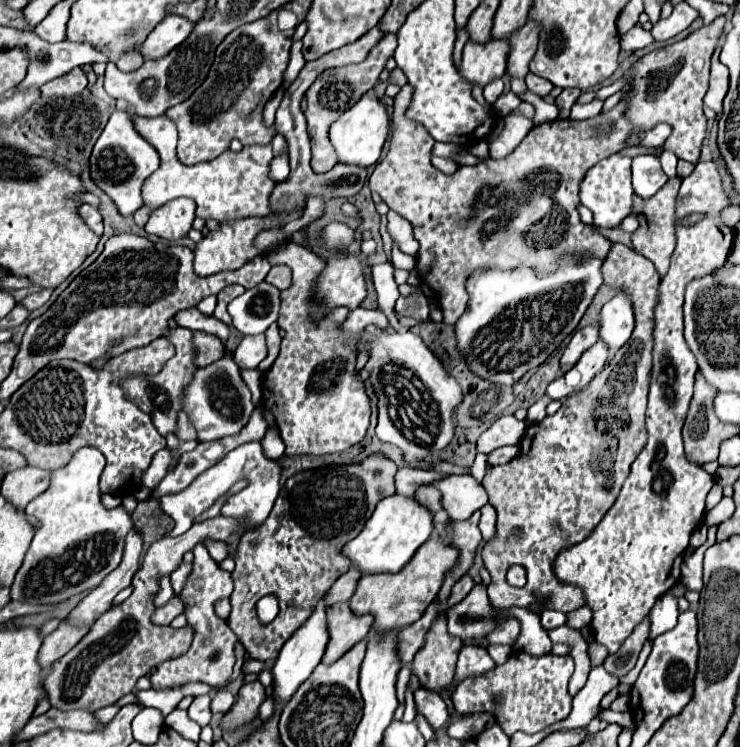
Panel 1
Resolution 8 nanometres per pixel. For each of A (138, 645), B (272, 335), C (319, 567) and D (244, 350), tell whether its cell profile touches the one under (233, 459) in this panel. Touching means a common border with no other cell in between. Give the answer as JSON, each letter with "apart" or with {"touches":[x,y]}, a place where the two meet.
{"A":{"touches":[233,520]},"B":"apart","C":{"touches":[267,517]},"D":"apart"}

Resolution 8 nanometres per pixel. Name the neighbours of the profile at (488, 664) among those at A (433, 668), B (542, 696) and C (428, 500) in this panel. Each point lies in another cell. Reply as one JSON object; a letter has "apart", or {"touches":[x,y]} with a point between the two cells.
{"A":{"touches":[456,664]},"B":{"touches":[476,676]},"C":"apart"}

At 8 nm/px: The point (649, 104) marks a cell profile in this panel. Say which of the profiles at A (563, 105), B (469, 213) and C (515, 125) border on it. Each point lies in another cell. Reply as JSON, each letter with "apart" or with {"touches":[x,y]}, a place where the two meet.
{"A":"apart","B":{"touches":[628,122]},"C":"apart"}

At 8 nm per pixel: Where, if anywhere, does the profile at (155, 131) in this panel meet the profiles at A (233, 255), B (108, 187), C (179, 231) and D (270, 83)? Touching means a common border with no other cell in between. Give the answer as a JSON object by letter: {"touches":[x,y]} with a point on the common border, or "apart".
{"A":{"touches":[244,218]},"B":{"touches":[153,148]},"C":{"touches":[179,197]},"D":{"touches":[177,146]}}

